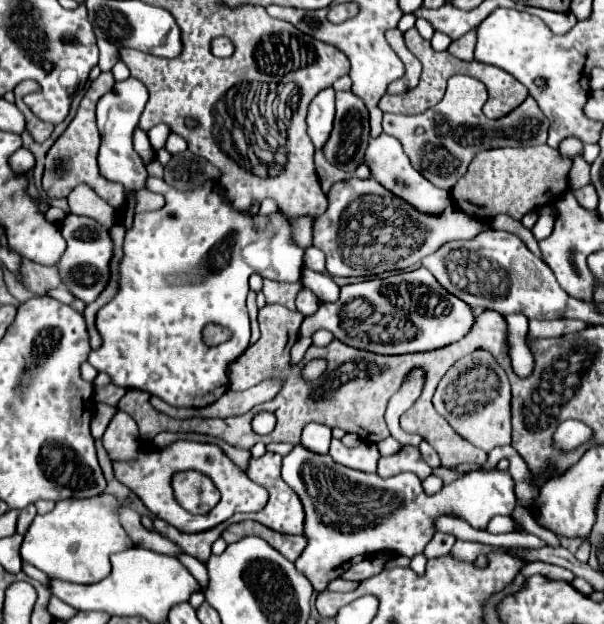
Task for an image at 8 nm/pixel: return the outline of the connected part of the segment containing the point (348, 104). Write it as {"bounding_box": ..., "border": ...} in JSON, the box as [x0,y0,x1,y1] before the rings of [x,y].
{"bounding_box":[324,91,370,171],"border":[[[336,91],[334,129],[324,145],[324,155],[342,171],[356,171],[364,161],[370,139],[368,109],[352,91]]]}

